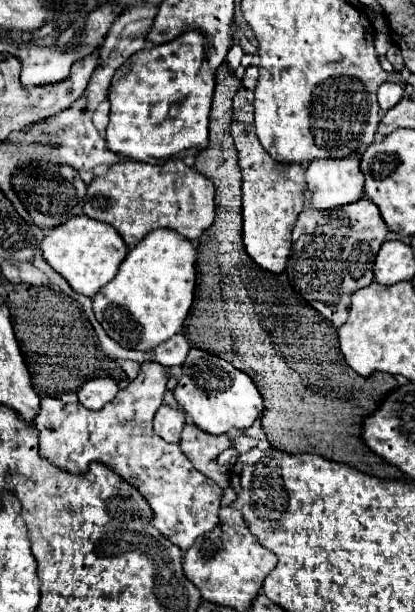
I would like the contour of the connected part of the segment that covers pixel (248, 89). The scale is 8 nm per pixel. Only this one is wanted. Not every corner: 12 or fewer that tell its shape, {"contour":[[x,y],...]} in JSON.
{"contour":[[258,67],[234,95],[246,253],[282,273],[306,167],[266,155],[254,129]]}

